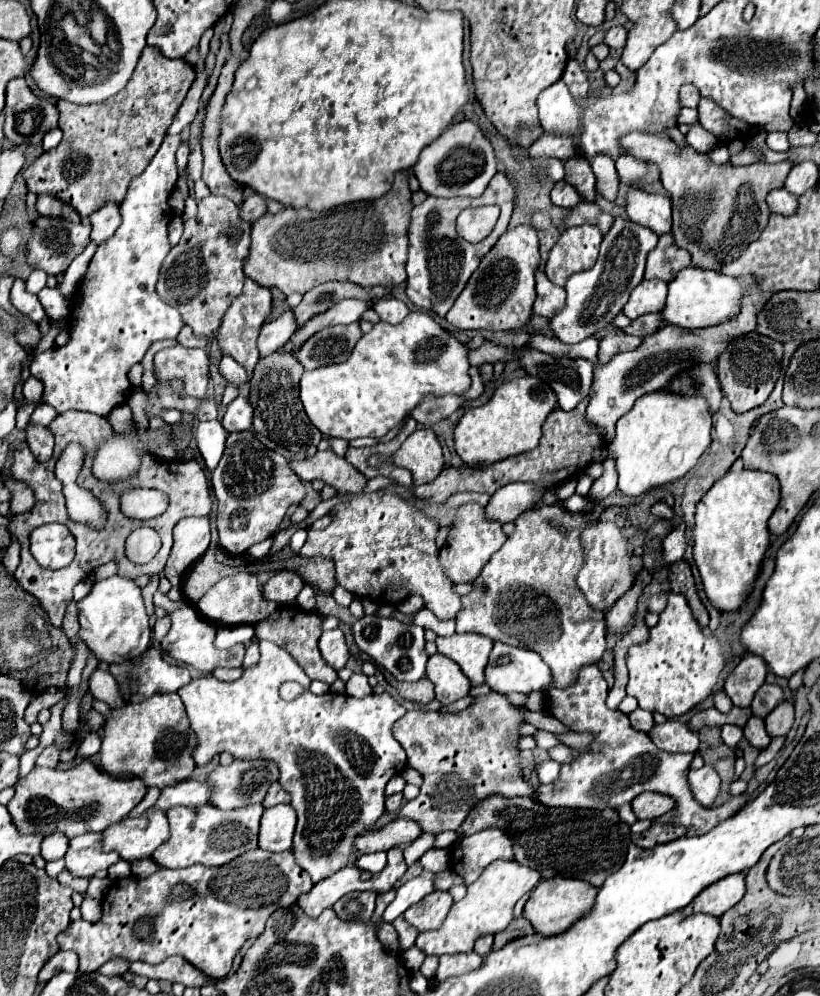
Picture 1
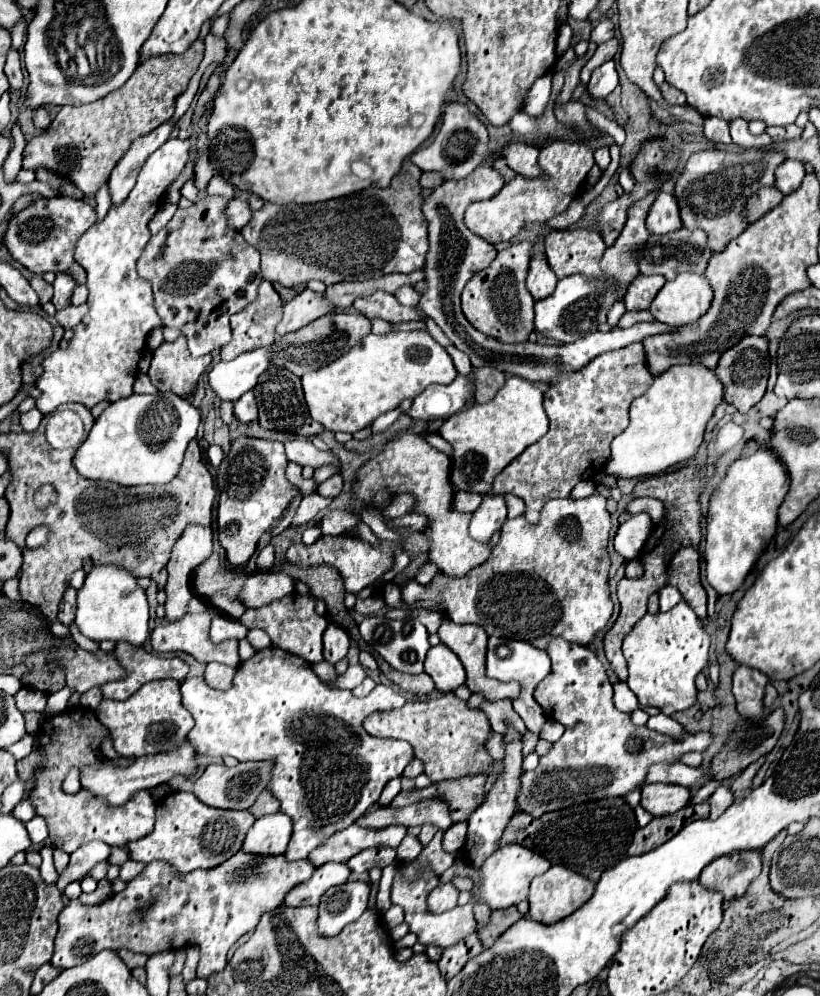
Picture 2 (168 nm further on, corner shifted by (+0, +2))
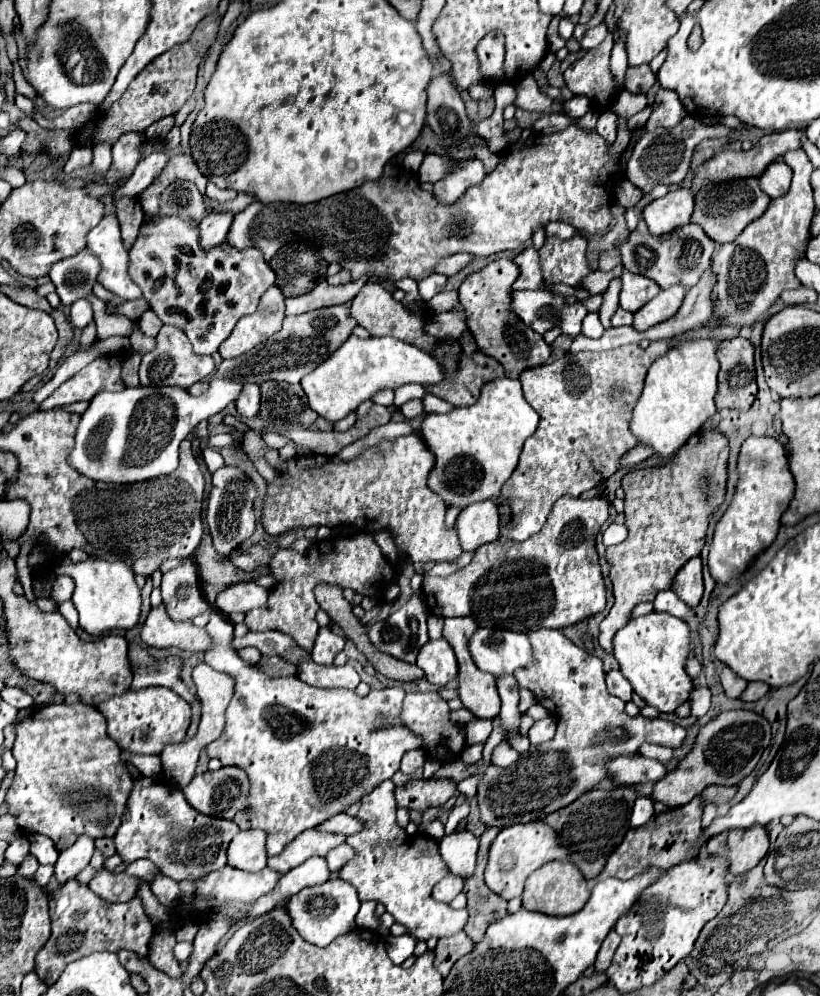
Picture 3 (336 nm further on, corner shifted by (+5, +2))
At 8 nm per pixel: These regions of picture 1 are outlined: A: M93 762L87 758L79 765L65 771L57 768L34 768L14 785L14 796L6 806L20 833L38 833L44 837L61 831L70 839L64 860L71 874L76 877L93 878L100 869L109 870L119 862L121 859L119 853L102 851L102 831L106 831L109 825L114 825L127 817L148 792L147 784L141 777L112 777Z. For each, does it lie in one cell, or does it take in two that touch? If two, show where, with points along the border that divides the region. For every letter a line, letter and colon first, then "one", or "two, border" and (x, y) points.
A: two, border (101, 833), (86, 832), (78, 834), (70, 840)

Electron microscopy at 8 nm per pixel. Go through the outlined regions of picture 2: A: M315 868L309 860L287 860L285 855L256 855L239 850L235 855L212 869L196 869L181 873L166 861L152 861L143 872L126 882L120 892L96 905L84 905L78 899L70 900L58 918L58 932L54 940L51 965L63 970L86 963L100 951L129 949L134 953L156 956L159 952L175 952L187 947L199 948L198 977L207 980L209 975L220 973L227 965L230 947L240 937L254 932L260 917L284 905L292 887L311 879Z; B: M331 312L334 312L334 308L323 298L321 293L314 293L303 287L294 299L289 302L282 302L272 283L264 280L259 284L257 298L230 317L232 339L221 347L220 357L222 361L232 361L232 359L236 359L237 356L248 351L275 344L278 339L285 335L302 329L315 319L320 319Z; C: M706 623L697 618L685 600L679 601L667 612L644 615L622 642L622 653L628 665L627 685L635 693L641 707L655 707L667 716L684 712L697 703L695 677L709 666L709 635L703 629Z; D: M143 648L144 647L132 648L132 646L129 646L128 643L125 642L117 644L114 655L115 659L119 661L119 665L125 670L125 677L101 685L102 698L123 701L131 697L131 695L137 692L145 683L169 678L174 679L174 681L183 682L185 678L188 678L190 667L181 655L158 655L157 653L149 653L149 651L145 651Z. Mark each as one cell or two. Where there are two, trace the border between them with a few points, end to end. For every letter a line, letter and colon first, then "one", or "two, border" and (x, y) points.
A: one
B: two, border (284, 302), (281, 316), (273, 329), (273, 335), (277, 339)
C: one
D: one

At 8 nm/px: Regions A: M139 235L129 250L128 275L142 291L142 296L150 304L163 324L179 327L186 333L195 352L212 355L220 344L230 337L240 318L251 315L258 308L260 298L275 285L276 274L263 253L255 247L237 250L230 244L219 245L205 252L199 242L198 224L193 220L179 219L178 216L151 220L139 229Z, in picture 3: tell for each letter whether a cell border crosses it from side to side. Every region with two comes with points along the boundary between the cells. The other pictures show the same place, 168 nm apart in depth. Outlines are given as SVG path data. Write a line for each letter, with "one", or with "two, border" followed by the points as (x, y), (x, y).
A: one

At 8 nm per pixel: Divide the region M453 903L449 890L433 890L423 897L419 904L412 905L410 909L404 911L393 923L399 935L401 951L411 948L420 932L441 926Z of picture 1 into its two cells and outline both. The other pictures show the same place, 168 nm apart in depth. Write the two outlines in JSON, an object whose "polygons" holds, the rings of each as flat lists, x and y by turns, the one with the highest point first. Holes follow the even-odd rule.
{"polygons":[[[433,890,423,897,419,904,412,905,410,909,404,911,406,923,420,932,437,929,447,918,453,903,449,890]],[[404,913,399,916,399,918,393,923,395,930,399,935,399,942,401,946,401,951,411,948,411,946,416,943,417,937,420,934,420,931,417,928,414,928,409,923,406,923]]]}

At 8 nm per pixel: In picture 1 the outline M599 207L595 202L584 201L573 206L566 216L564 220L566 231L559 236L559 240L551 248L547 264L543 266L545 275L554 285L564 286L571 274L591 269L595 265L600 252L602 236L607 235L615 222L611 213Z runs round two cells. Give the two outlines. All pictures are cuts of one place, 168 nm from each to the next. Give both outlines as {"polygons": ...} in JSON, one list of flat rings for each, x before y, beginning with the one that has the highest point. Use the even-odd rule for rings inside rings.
{"polygons":[[[584,201,577,206,573,206,564,222,566,228,575,226,593,226,599,229,602,236,607,235,615,218,611,213,603,211,600,206,593,202]],[[593,226,568,227,555,242,543,270,554,285,564,286,573,273,591,269,600,252,602,233]]]}

